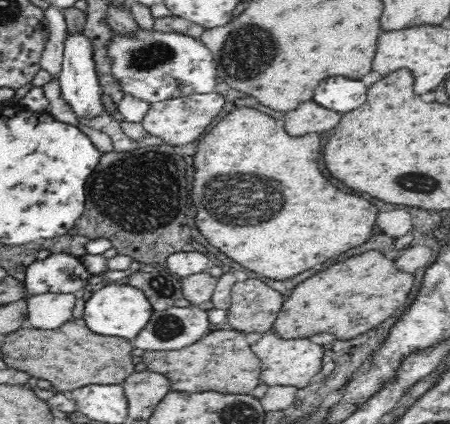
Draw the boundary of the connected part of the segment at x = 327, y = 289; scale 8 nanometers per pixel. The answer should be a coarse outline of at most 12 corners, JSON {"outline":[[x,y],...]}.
{"outline":[[368,251],[297,285],[282,339],[352,337],[400,309],[414,277]]}

